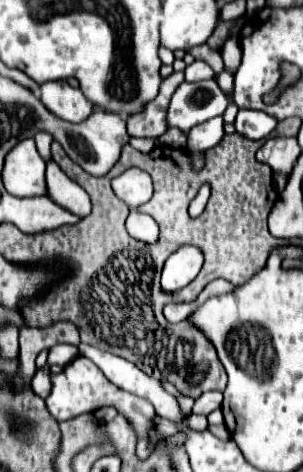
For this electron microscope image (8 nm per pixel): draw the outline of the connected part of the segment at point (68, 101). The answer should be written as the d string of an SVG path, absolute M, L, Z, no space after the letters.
M47 81L47 83L43 83L39 87L39 97L41 97L43 105L47 105L47 109L55 117L59 117L63 121L69 121L69 123L81 123L93 113L93 105L85 99L81 89L79 87L71 87L67 81Z

